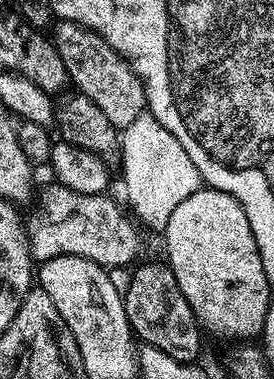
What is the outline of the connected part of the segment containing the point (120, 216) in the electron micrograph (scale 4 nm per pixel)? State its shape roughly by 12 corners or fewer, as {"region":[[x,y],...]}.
{"region":[[56,182],[34,261],[82,256],[110,270],[141,252],[138,225],[112,195]]}

